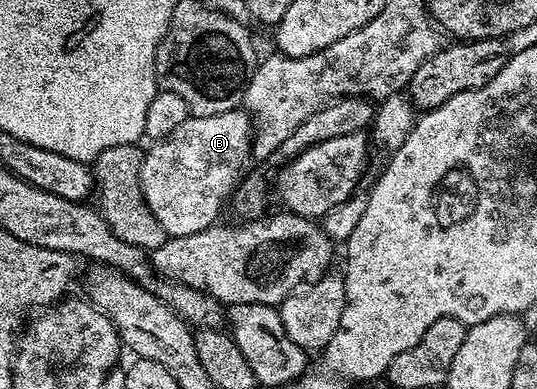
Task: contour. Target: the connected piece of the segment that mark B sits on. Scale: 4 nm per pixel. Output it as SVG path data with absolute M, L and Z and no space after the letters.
M244 109L228 110L215 116L195 118L190 116L175 128L166 138L154 141L141 159L141 195L151 208L155 220L170 238L191 236L214 225L225 206L225 201L236 191L238 182L246 169L245 161L250 161L253 149L253 123Z

